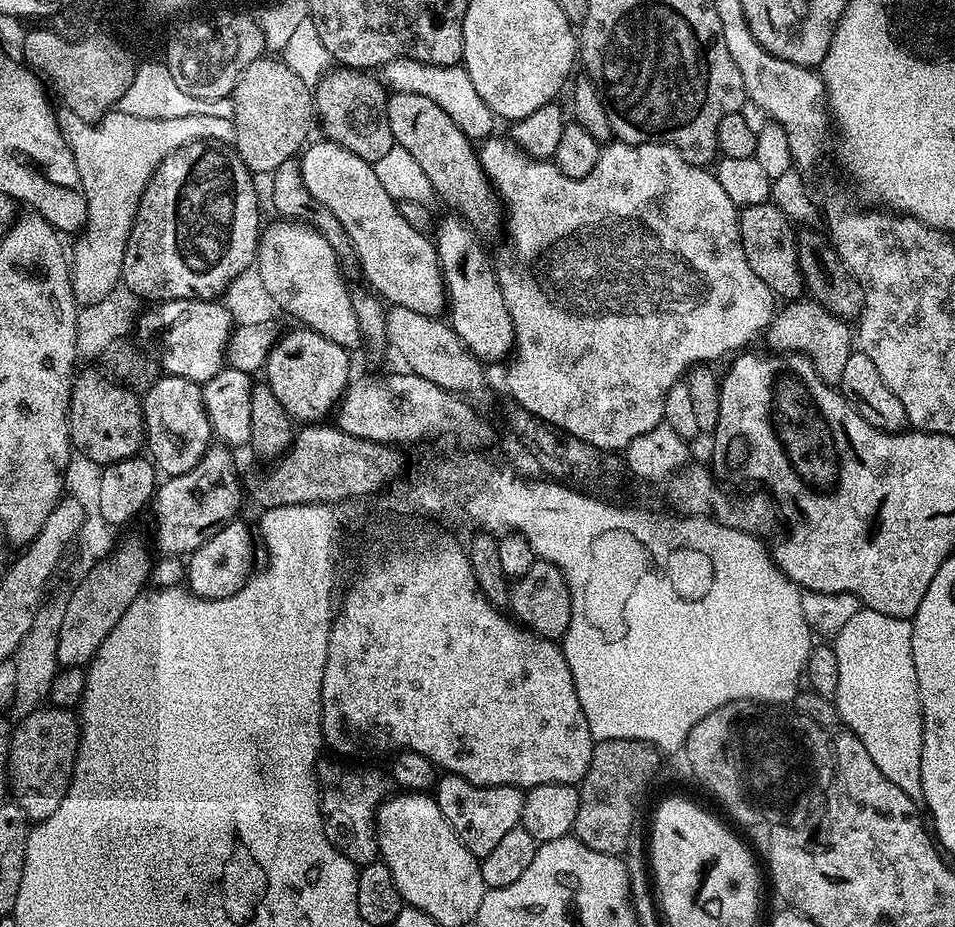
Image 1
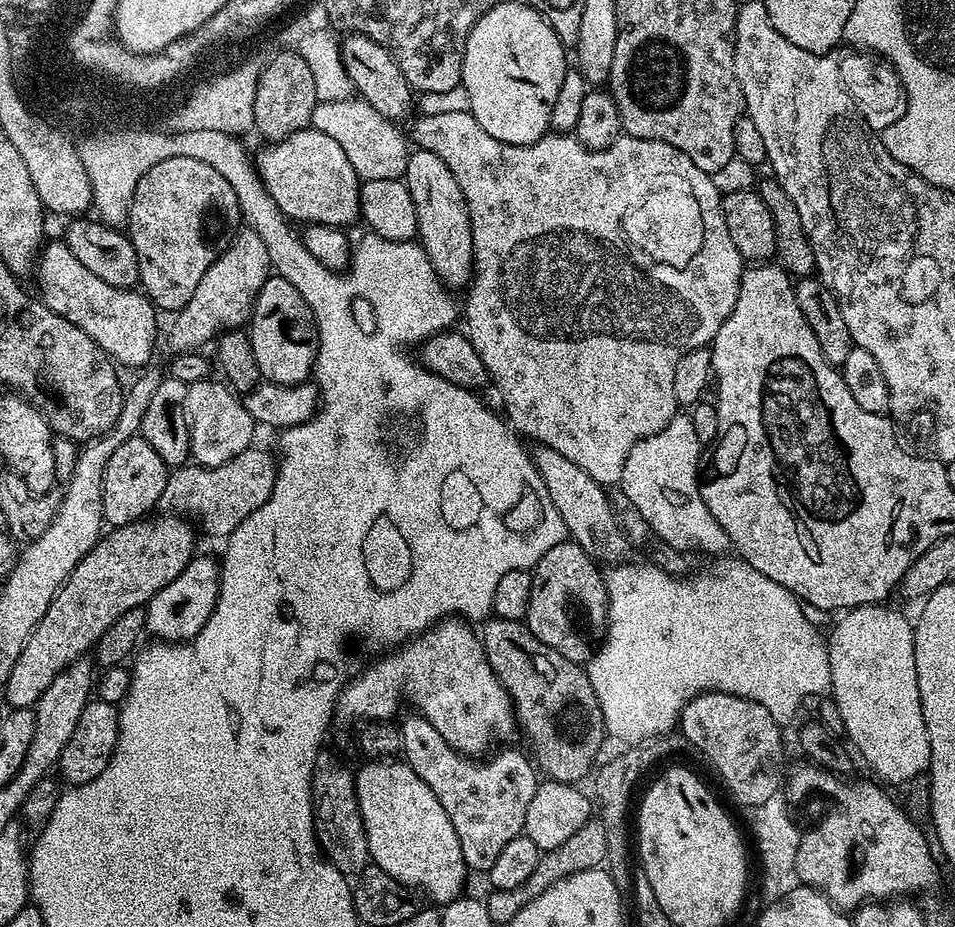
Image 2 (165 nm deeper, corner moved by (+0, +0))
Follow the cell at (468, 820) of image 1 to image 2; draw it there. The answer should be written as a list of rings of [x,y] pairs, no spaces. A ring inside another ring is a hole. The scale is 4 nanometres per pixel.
[[[411,715],[398,724],[403,763],[412,767],[414,774],[434,790],[434,798],[442,802],[442,810],[446,810],[454,834],[458,834],[464,863],[473,873],[487,874],[506,842],[524,831],[526,810],[538,783],[537,769],[525,753],[524,757],[518,749],[508,748],[512,746],[501,747],[496,750],[501,752],[493,751],[487,758],[463,756],[448,745],[425,716]]]

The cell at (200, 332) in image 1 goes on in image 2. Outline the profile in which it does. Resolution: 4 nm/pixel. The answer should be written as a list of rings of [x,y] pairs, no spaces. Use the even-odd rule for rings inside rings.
[[[49,239],[43,245],[34,269],[36,284],[40,287],[40,292],[38,291],[39,299],[44,301],[47,308],[54,310],[54,314],[66,318],[68,322],[72,322],[74,326],[84,330],[117,365],[122,368],[123,366],[136,368],[135,370],[145,367],[153,359],[152,348],[158,334],[158,322],[156,320],[158,312],[153,302],[135,289],[110,286],[108,282],[102,281],[102,278],[91,273],[78,258],[75,258],[63,239],[51,240]]]

